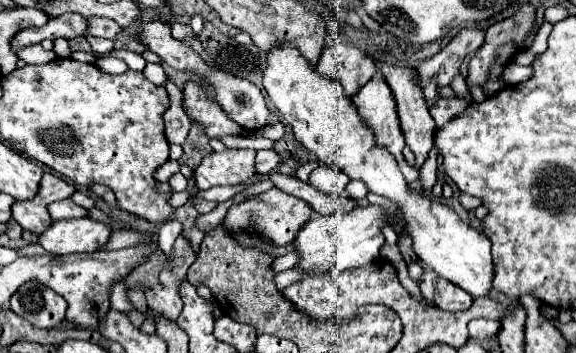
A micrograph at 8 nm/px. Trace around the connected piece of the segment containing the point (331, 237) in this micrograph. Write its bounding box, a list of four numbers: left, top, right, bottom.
[294,204,388,276]

